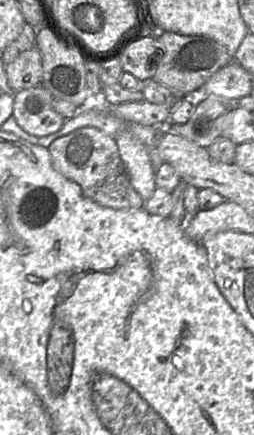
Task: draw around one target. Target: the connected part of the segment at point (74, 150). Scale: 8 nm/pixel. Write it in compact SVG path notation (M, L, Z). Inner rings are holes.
M85 126L55 139L47 147L53 167L77 183L84 195L97 204L112 209L142 208L144 201L132 187L114 138L92 126Z

